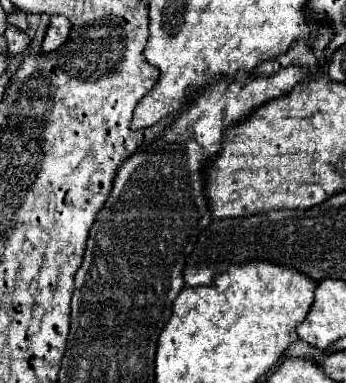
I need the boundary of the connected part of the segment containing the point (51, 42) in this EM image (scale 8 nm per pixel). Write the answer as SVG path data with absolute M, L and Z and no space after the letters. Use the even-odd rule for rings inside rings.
M52 16L50 20L50 28L46 32L46 38L42 42L42 52L54 52L56 48L60 48L70 34L70 20L66 16Z

